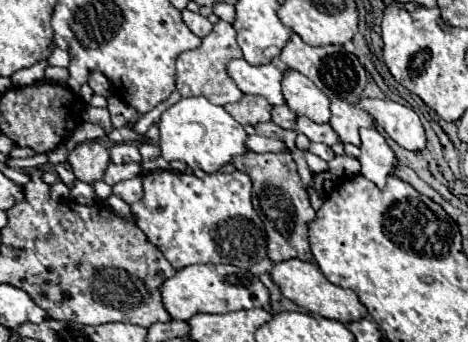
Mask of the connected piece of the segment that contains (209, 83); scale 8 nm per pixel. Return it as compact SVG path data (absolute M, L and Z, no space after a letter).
M222 20L216 22L214 30L202 38L200 48L190 50L190 52L182 52L178 56L178 62L176 62L176 88L178 88L178 92L182 96L204 96L216 106L224 106L228 102L240 100L242 92L228 78L228 72L226 72L226 64L232 58L240 58L240 56L242 56L242 50L236 42L236 34L234 34L232 24L222 22Z

